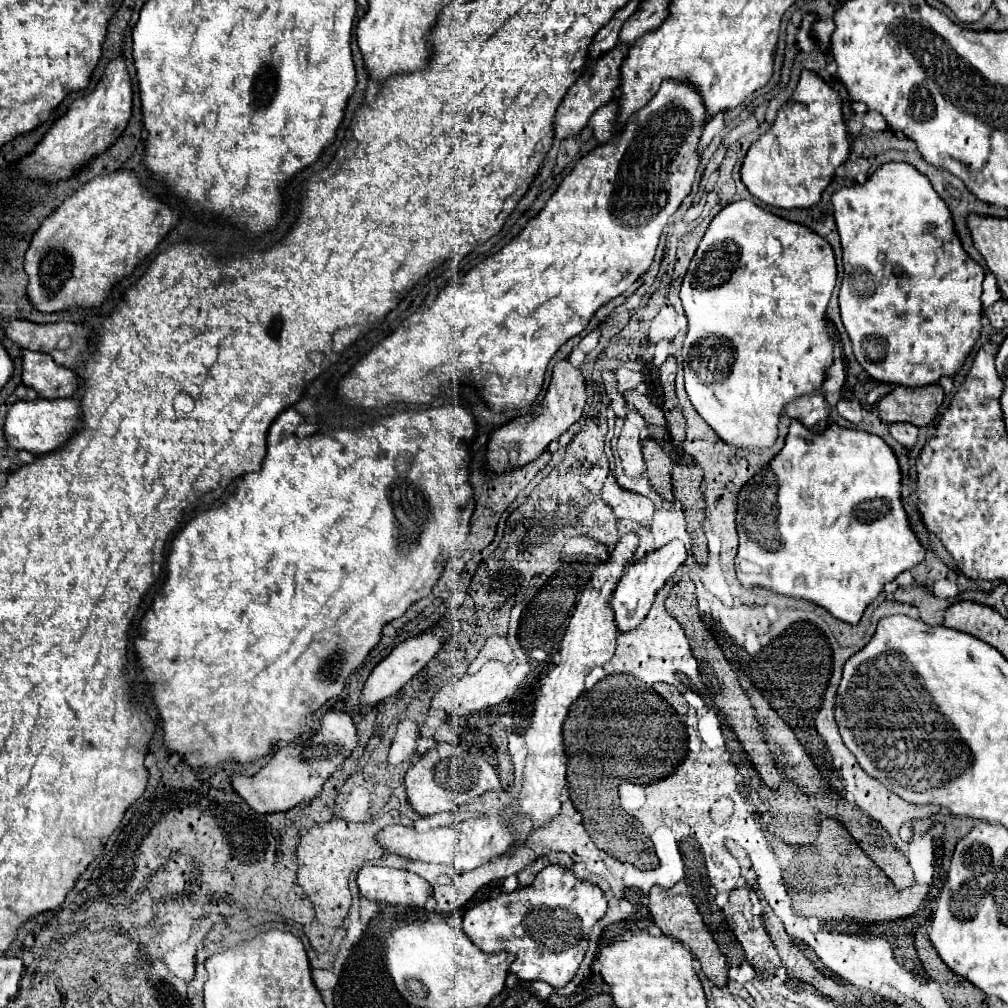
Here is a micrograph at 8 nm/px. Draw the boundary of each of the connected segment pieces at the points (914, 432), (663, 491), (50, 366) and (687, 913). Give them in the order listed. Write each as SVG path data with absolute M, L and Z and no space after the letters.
M906 422L890 424L890 434L906 448L914 446L916 440L918 440L918 428L914 424L906 424Z
M648 440L642 442L642 452L646 460L646 476L654 484L654 490L658 492L660 498L672 500L670 472L672 472L674 462L670 460L670 456L664 454L660 446L656 446L656 442L648 442Z
M22 350L22 382L42 398L72 398L80 390L80 380L76 372L60 366L50 354Z
M678 882L676 886L672 886L670 890L664 890L660 886L654 886L648 893L649 911L652 912L652 918L656 922L656 926L668 934L670 938L682 942L684 946L690 948L690 952L700 960L702 964L702 972L708 980L712 980L718 988L724 988L728 984L728 964L726 964L726 956L720 952L718 944L714 942L714 936L710 934L708 926L702 920L702 914L698 912L694 900L688 894L688 886L686 882Z

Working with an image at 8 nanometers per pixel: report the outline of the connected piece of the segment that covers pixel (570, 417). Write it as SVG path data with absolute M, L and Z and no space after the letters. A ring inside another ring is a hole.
M560 360L554 366L550 386L540 404L540 416L522 416L496 428L488 442L484 468L494 474L502 474L506 470L516 470L534 462L550 446L552 440L560 438L574 422L580 420L584 404L586 404L586 388L584 388L582 372L574 368L568 360Z

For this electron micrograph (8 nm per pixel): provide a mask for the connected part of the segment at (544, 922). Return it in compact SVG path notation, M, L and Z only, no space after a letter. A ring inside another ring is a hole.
M546 866L536 880L510 894L498 894L464 916L464 934L484 952L512 952L516 960L510 972L524 982L544 980L552 988L564 988L578 972L588 950L592 926L606 912L606 896L598 884L578 880L572 870Z

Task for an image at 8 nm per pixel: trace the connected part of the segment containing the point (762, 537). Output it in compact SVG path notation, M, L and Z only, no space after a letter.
M792 420L784 448L772 458L772 464L766 464L762 470L758 470L756 476L752 476L736 496L736 530L740 536L740 546L738 546L738 554L736 554L736 578L746 588L764 588L764 590L770 590L780 596L802 598L802 600L808 600L808 602L828 610L834 618L838 618L846 624L858 624L866 606L882 592L886 582L892 582L900 572L910 570L912 566L916 566L924 560L926 550L916 540L914 532L910 530L908 516L900 502L900 478L902 476L900 476L898 460L896 460L892 448L880 436L842 428L838 424L830 424L824 432L812 432L798 420Z

